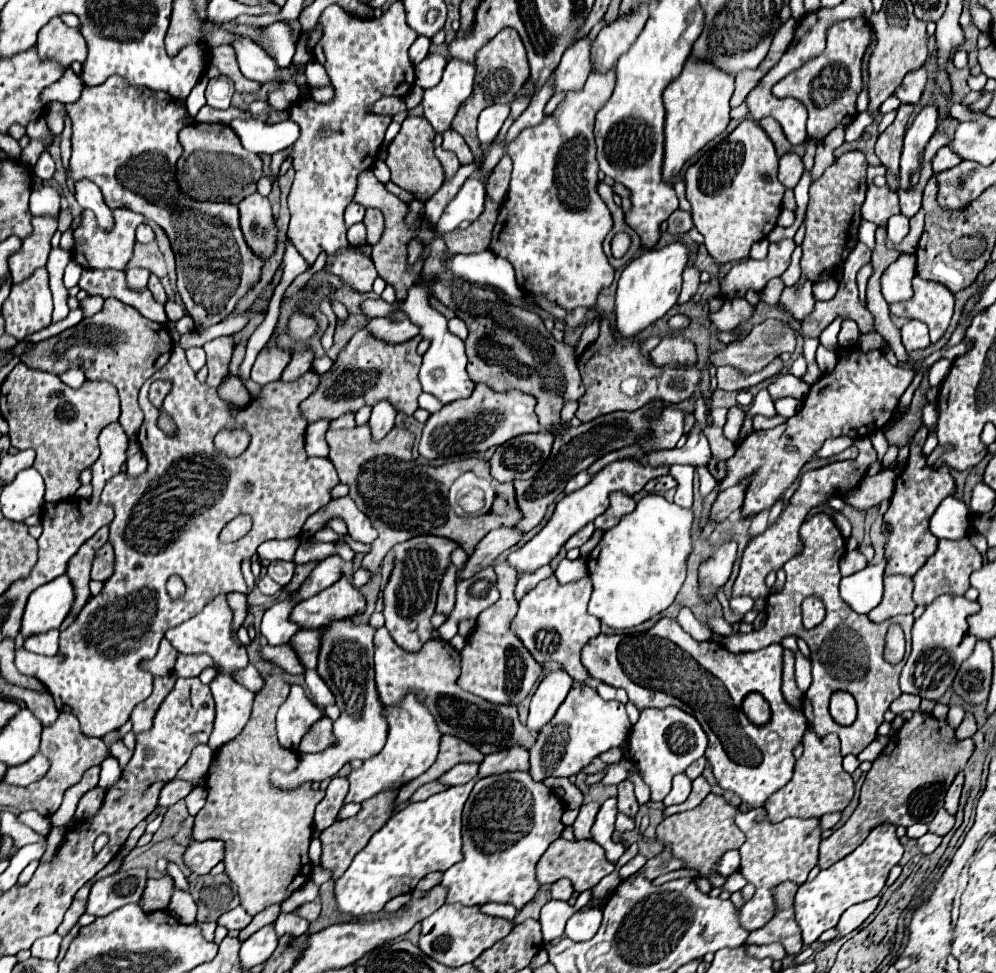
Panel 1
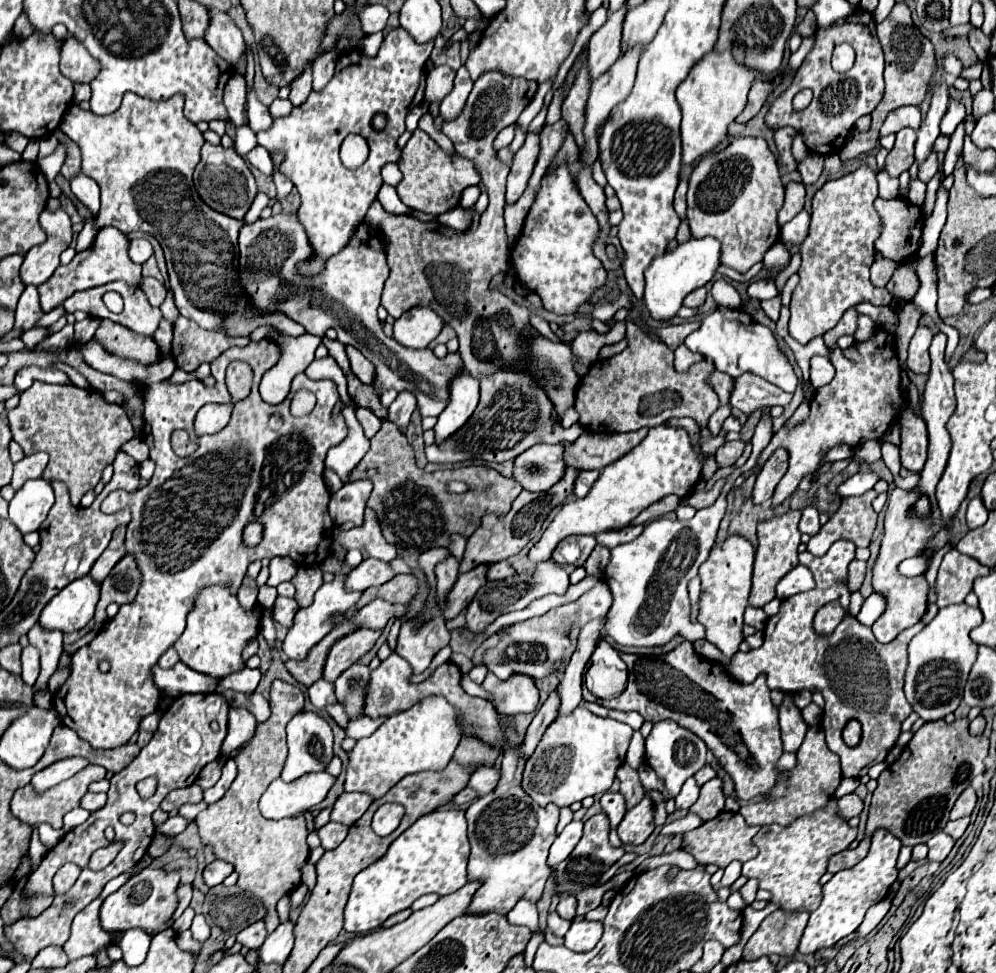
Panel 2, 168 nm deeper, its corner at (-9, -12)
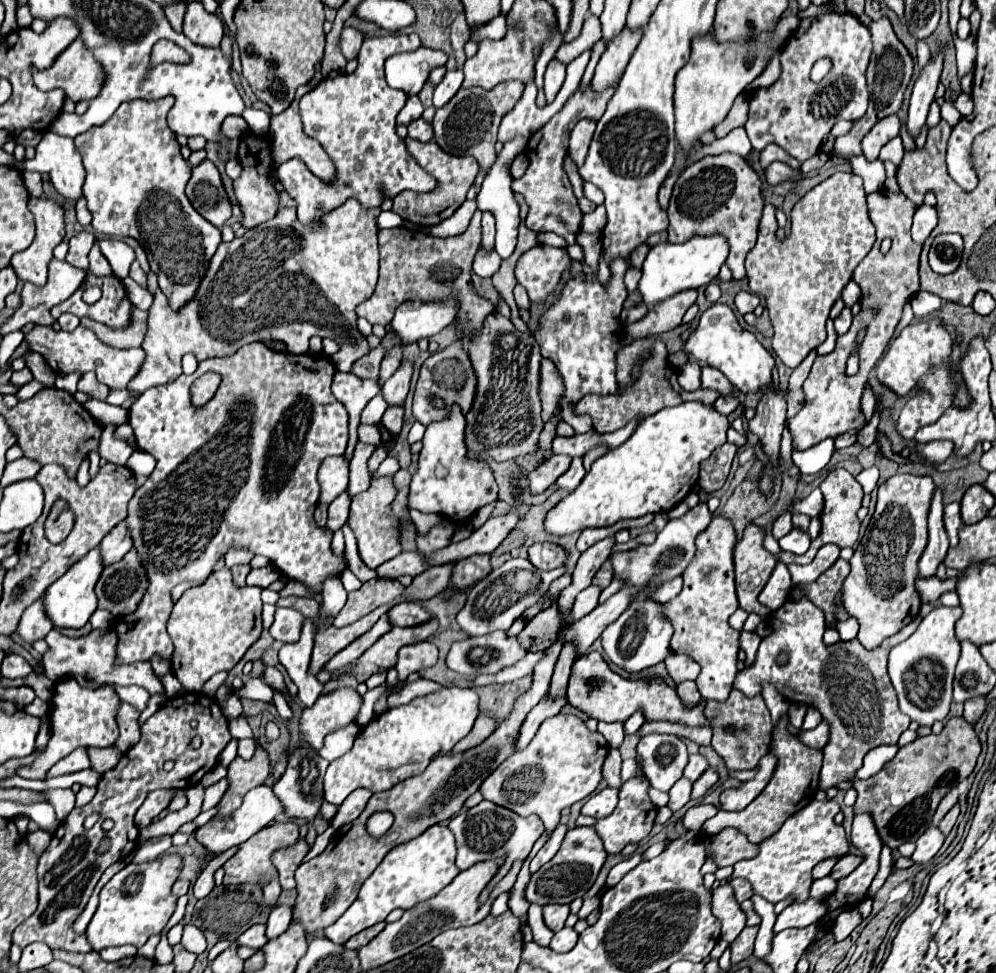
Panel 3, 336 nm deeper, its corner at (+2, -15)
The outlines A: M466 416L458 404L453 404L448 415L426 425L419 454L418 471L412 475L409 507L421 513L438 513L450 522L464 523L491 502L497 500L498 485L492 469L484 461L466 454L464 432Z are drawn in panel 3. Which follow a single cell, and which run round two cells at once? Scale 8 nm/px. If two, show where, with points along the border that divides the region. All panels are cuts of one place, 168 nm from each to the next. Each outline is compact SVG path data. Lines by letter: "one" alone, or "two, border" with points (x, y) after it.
A: one

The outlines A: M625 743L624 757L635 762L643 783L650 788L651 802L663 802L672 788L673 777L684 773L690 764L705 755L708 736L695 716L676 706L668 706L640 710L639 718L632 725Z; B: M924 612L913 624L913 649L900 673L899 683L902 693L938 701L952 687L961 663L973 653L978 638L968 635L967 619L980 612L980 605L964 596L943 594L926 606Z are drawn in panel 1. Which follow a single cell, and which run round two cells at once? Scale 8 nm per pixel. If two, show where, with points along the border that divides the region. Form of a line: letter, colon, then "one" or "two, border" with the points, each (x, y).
A: one
B: one

